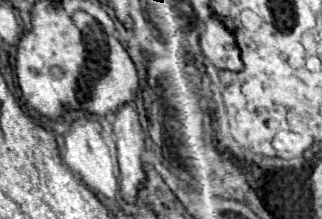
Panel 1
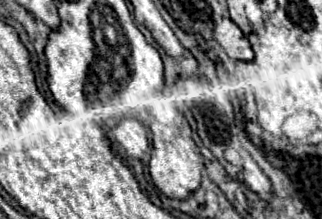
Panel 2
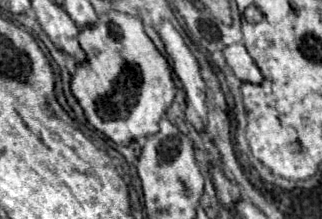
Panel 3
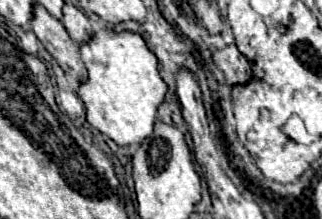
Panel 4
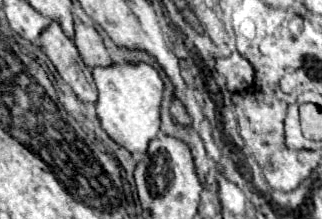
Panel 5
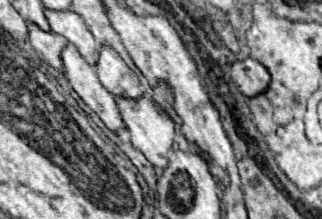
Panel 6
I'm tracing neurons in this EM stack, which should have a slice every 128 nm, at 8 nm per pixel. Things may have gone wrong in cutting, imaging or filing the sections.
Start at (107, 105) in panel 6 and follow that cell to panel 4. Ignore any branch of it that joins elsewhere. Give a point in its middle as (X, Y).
(58, 44)

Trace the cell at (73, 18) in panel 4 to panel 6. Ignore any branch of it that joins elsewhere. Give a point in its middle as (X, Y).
(118, 79)

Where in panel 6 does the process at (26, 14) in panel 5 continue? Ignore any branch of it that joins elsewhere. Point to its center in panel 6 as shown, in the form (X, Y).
(48, 46)

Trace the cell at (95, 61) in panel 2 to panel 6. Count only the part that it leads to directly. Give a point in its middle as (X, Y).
(152, 134)

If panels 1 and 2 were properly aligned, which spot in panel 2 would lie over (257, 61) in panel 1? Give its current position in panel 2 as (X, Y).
(270, 43)

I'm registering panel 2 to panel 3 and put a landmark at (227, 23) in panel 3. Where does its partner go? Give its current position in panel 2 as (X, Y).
(217, 8)

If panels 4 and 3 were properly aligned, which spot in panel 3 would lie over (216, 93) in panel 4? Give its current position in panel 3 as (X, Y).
(228, 99)

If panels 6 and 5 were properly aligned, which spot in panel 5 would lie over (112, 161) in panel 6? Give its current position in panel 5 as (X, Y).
(95, 156)

